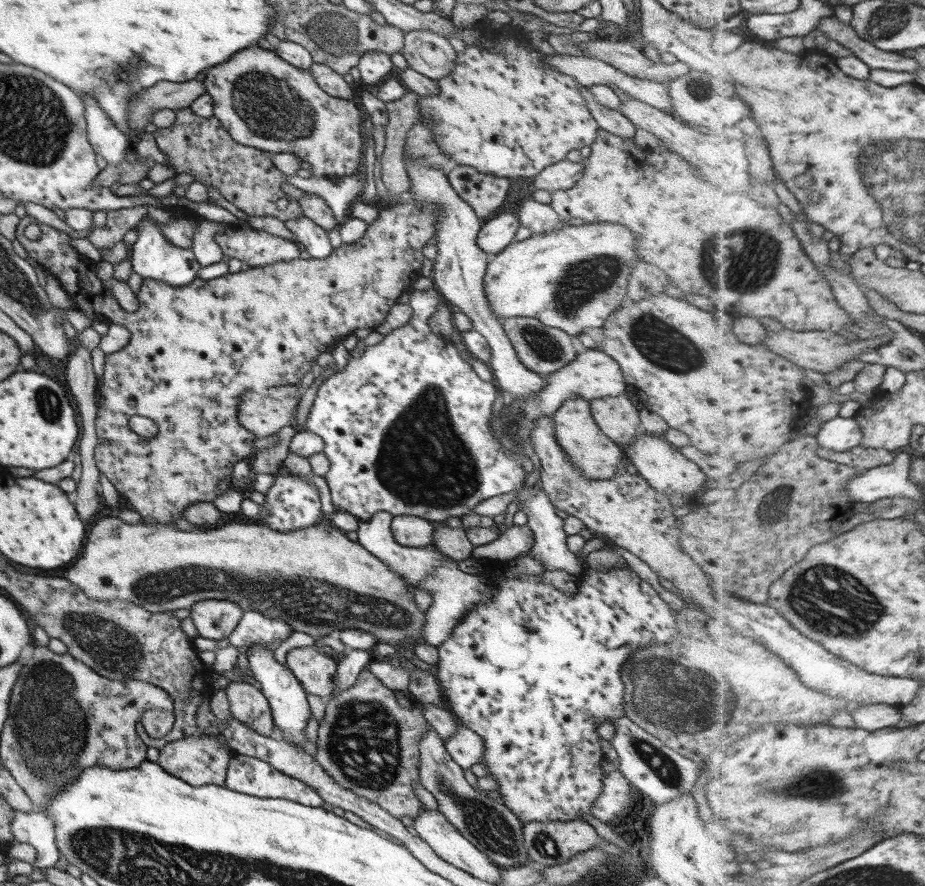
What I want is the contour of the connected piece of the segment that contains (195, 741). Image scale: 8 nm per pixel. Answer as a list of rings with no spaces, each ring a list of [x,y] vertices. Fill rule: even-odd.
[[[203,734],[202,736],[189,736],[188,738],[165,744],[159,749],[159,757],[156,763],[172,776],[184,780],[191,786],[216,784],[217,786],[225,787],[231,755],[232,751],[226,749],[217,736]]]

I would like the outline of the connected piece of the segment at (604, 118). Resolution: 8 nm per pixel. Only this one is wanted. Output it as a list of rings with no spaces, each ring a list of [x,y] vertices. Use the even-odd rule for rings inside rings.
[[[580,85],[579,91],[600,128],[625,139],[634,138],[634,133],[636,132],[635,124],[628,120],[620,110],[601,105],[589,87]]]

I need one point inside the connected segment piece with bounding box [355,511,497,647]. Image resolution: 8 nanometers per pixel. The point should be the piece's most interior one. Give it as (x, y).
(454, 593)

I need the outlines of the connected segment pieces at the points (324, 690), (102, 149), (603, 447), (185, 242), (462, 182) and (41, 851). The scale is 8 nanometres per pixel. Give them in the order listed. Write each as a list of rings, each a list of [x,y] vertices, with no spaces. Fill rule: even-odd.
[[[317,646],[294,648],[286,655],[285,665],[306,693],[330,698],[337,668],[335,657],[325,655]]]
[[[82,95],[81,97],[84,101],[87,137],[94,152],[98,156],[102,156],[108,165],[120,165],[126,159],[126,151],[133,146],[132,138],[128,138],[118,127],[113,125],[114,121],[107,116],[100,103],[92,95]]]
[[[576,397],[562,401],[558,410],[553,414],[554,432],[558,446],[564,450],[575,467],[589,479],[609,479],[618,470],[620,459],[624,456],[623,447],[610,440],[596,424],[591,413],[591,402]]]
[[[176,207],[174,209],[171,209],[169,211],[171,215],[170,222],[167,223],[166,225],[162,225],[161,223],[157,223],[155,220],[150,218],[148,215],[145,216],[145,218],[141,219],[142,221],[145,221],[146,219],[150,219],[151,221],[154,221],[162,230],[162,233],[164,234],[164,240],[170,244],[170,246],[178,246],[178,248],[188,248],[188,249],[193,249],[193,240],[194,240],[194,234],[196,234],[196,228],[198,228],[197,224],[202,220],[206,219],[205,217],[196,217],[195,215],[192,215],[192,213],[187,212],[187,210],[184,210],[180,207]]]
[[[455,165],[447,174],[452,189],[470,206],[481,222],[494,214],[504,203],[510,188],[510,178],[480,174],[472,166]]]
[[[14,811],[10,828],[13,840],[30,842],[30,846],[36,849],[34,866],[57,866],[60,852],[55,845],[54,823],[44,812]]]

